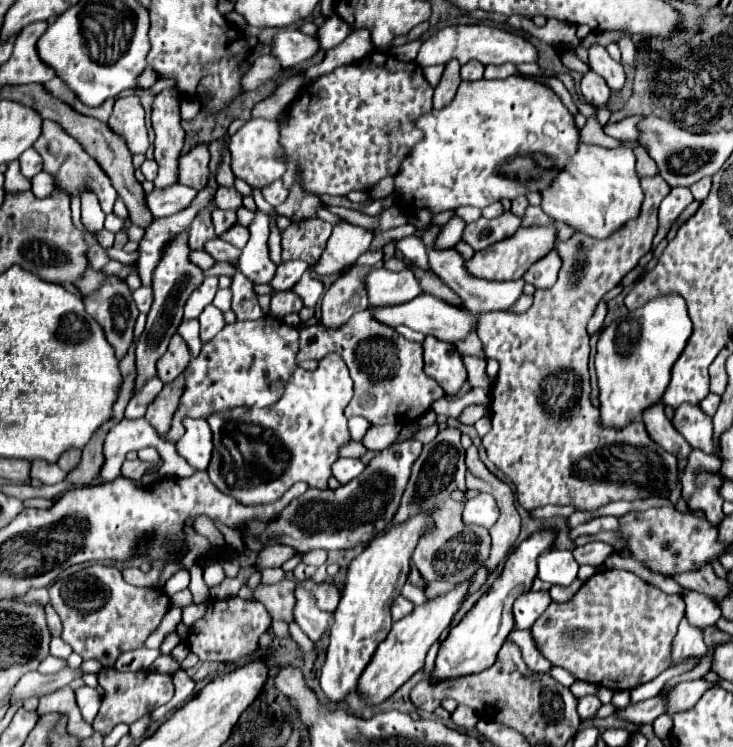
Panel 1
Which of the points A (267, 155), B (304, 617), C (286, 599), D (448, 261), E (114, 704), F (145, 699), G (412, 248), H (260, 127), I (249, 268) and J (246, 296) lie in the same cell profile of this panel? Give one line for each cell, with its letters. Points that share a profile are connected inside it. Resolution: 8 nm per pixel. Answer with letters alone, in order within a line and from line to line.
A H
B
C
D
E F
G
I
J

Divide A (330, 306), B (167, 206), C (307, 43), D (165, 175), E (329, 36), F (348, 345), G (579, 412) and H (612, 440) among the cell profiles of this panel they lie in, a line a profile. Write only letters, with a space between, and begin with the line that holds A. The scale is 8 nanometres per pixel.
A
B
C
D
E
F
G H

